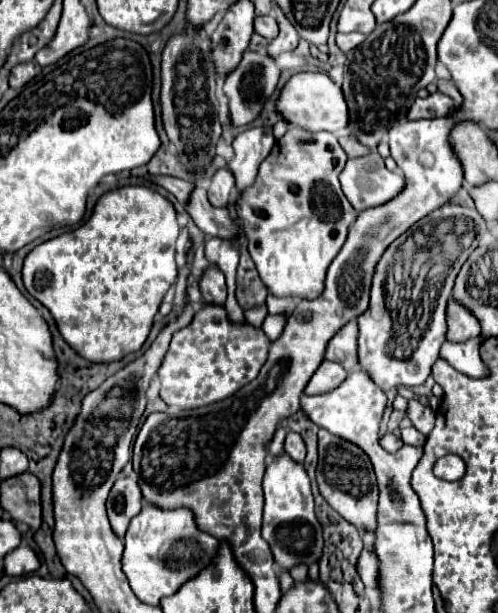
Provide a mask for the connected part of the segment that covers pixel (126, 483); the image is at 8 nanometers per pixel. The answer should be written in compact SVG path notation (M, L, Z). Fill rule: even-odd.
M131 477L117 479L107 497L107 517L119 539L123 539L129 519L141 509L141 489Z

